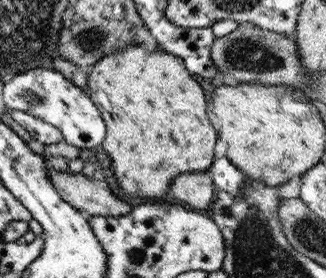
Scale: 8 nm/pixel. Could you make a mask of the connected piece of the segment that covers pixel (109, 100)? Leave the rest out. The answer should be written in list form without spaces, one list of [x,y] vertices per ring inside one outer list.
[[[142,45],[124,46],[115,53],[105,54],[92,65],[86,79],[89,99],[98,109],[105,124],[100,146],[112,162],[115,186],[128,199],[164,198],[176,174],[203,172],[213,161],[212,147],[217,133],[206,118],[206,102],[200,84],[184,68],[183,60],[173,54],[154,50],[144,52]]]

